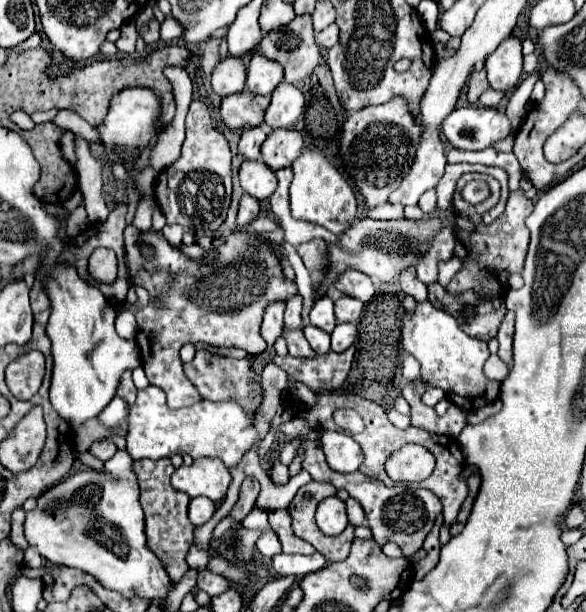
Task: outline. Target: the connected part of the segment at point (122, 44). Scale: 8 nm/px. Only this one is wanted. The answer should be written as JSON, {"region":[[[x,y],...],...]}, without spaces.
{"region":[[[125,22],[121,27],[121,35],[116,41],[116,46],[120,52],[131,53],[134,56],[136,53],[136,41],[138,32],[134,22]]]}

